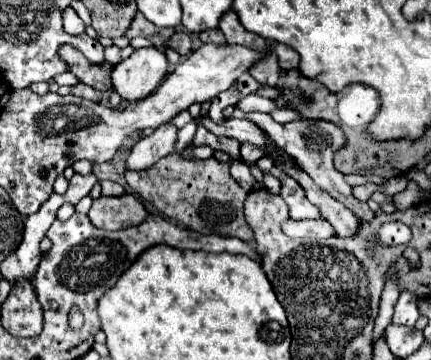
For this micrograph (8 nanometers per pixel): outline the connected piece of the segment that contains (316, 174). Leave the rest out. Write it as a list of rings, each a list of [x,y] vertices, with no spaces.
[[[248,113],[247,119],[251,119],[253,123],[257,123],[271,139],[275,139],[277,147],[283,147],[283,151],[287,151],[297,163],[299,167],[303,167],[303,171],[307,171],[307,175],[323,189],[327,191],[333,199],[341,201],[347,209],[351,209],[361,221],[373,221],[375,213],[369,209],[367,203],[359,201],[353,197],[353,187],[345,181],[343,173],[339,173],[335,167],[333,167],[333,155],[335,151],[339,151],[339,147],[343,147],[345,139],[343,139],[343,131],[339,127],[335,127],[335,123],[327,123],[327,121],[315,121],[315,119],[309,119],[309,121],[293,121],[293,123],[275,123],[271,115],[267,113]]]

